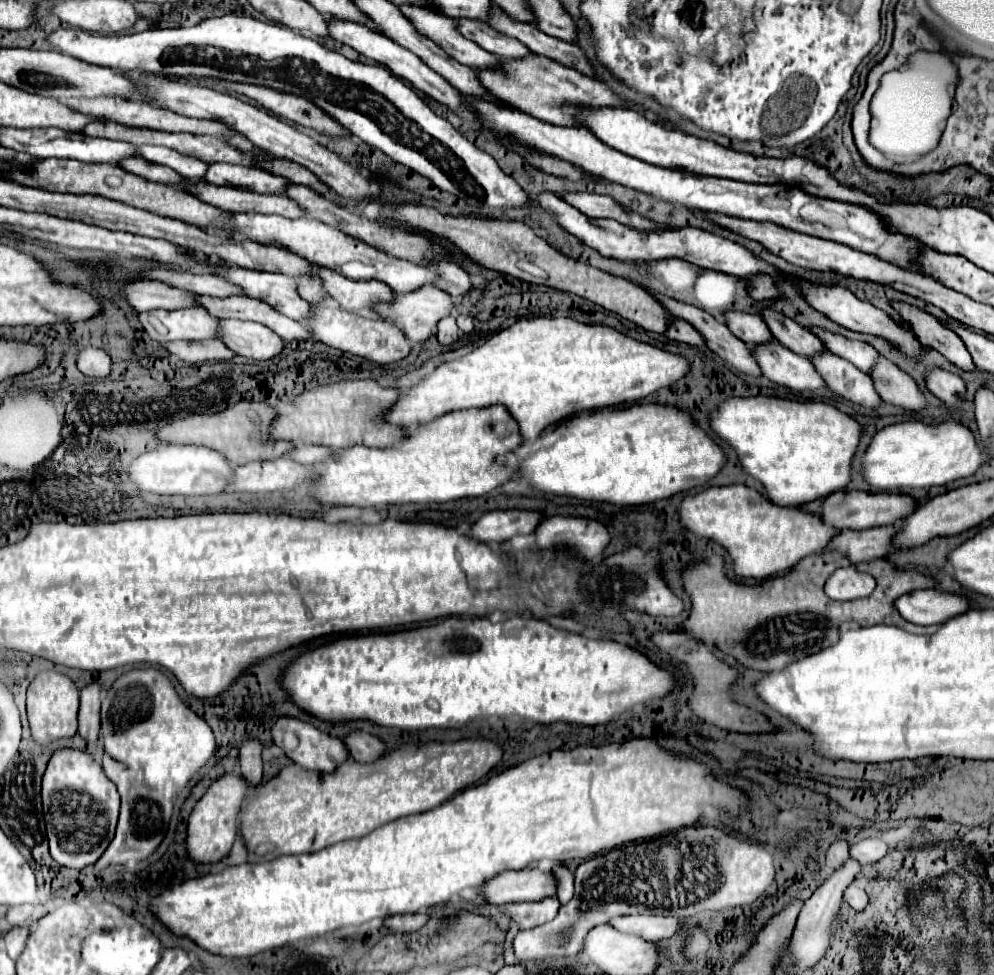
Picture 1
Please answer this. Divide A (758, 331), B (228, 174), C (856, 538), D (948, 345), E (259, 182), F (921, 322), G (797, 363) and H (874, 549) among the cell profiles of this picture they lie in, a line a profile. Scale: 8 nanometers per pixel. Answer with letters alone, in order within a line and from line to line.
A
B E
C H
D F
G

